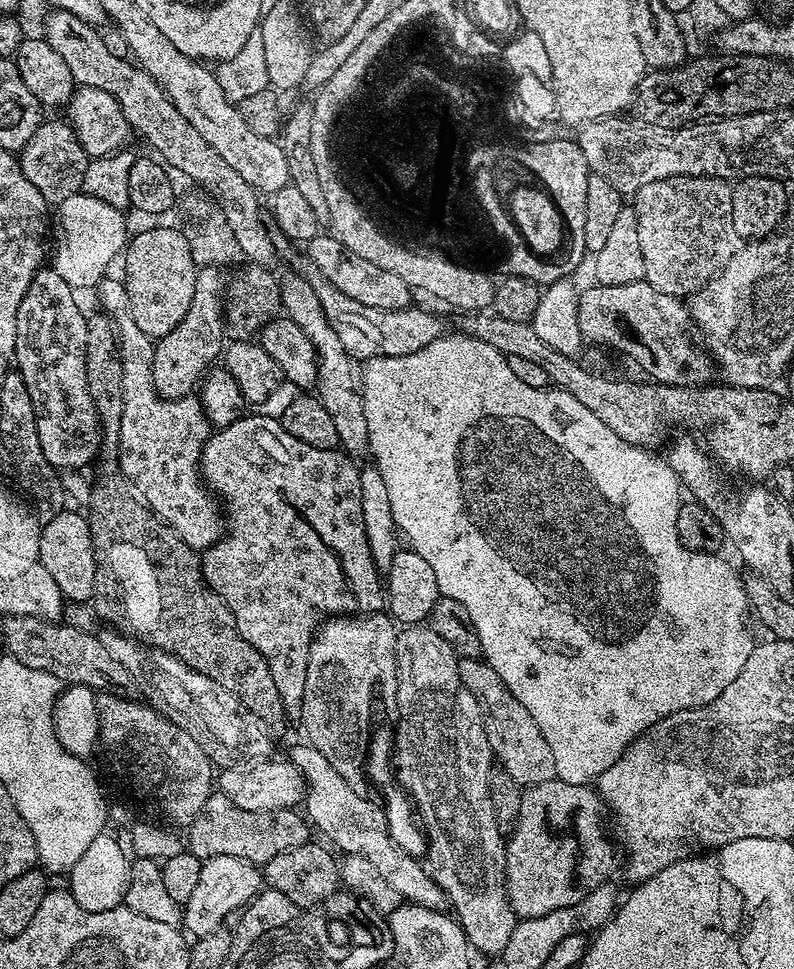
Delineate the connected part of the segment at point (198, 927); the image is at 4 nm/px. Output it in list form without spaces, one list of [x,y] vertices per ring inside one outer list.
[[[219,856],[218,858],[210,858],[202,863],[202,875],[198,878],[195,889],[190,893],[190,898],[182,906],[182,924],[189,933],[193,932],[193,937],[199,938],[210,934],[211,932],[221,931],[224,919],[233,912],[239,913],[244,905],[249,904],[254,899],[256,893],[262,887],[262,872],[257,865],[246,862],[242,858],[226,858]]]

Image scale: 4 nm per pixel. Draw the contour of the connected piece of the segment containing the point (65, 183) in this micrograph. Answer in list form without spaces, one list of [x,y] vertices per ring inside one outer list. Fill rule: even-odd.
[[[45,119],[34,138],[30,138],[30,142],[26,142],[26,146],[18,153],[22,174],[34,182],[38,194],[42,194],[42,198],[52,206],[61,204],[64,199],[83,189],[86,166],[90,159],[87,150],[80,145],[72,131],[72,125],[60,120]]]

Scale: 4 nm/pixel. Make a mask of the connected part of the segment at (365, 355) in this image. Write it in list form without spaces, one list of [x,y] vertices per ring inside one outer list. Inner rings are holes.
[[[313,277],[310,283],[318,295],[323,312],[335,326],[342,346],[357,361],[370,362],[375,356],[412,356],[445,335],[443,318],[424,308],[409,306],[402,310],[374,310],[374,306],[354,302],[354,298],[347,297],[320,277]]]

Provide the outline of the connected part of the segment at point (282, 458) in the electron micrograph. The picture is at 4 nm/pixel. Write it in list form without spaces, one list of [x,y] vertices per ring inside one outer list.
[[[256,414],[256,416],[241,415],[239,420],[230,422],[225,428],[216,428],[204,443],[200,455],[200,475],[205,485],[222,501],[226,509],[226,531],[220,541],[210,548],[203,549],[202,571],[204,581],[224,599],[226,606],[236,619],[238,630],[258,654],[270,666],[270,674],[274,674],[274,686],[278,686],[278,698],[282,698],[282,706],[289,717],[300,715],[300,703],[306,686],[306,662],[310,658],[312,640],[316,637],[318,629],[329,618],[352,618],[357,614],[371,614],[381,611],[386,604],[386,588],[382,583],[382,573],[374,566],[374,558],[370,556],[370,545],[366,542],[366,526],[362,526],[362,482],[360,481],[361,465],[355,464],[353,457],[339,447],[319,448],[306,446],[294,434],[286,434],[280,425],[279,419]]]

